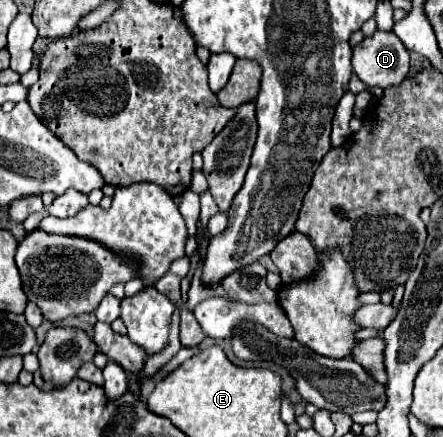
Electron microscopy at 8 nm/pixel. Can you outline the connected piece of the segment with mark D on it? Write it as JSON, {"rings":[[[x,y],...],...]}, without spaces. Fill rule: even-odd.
{"rings":[[[378,30],[354,48],[352,68],[366,86],[396,86],[408,74],[408,50],[394,32]]]}

